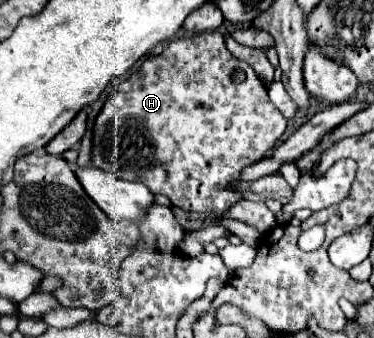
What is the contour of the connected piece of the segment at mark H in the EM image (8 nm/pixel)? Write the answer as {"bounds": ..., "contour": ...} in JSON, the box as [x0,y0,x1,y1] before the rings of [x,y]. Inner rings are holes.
{"bounds":[93,30,287,216],"contour":[[[219,30],[181,36],[169,42],[161,54],[147,58],[141,68],[111,94],[95,122],[93,164],[121,180],[141,182],[153,194],[165,194],[173,206],[219,216],[241,198],[227,190],[231,182],[239,180],[241,168],[261,160],[275,146],[286,127],[287,120],[269,100],[263,80],[247,62],[231,56]],[[233,68],[241,68],[247,80],[241,84],[233,82]]]}

